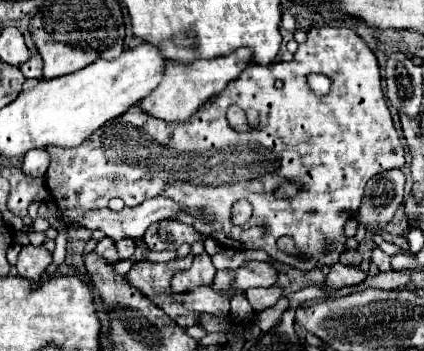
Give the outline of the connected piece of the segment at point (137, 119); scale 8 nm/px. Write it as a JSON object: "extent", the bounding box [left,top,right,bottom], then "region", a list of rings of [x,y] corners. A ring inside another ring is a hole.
{"extent":[45,28,405,270],"region":[[[311,28],[307,32],[307,40],[299,44],[294,60],[273,62],[271,66],[251,64],[245,68],[245,72],[241,72],[239,80],[229,84],[217,98],[209,98],[201,110],[195,112],[195,116],[183,122],[169,122],[169,130],[165,120],[149,116],[139,106],[133,106],[117,120],[111,120],[93,132],[93,136],[89,136],[89,140],[85,140],[81,146],[51,146],[49,154],[51,166],[45,174],[45,182],[59,208],[95,210],[107,206],[111,198],[123,198],[125,206],[137,206],[147,198],[169,196],[175,198],[177,204],[195,218],[193,228],[199,234],[217,240],[223,248],[233,248],[237,252],[261,248],[273,260],[291,264],[299,270],[311,270],[319,266],[317,258],[323,252],[325,240],[333,244],[335,254],[341,254],[347,240],[343,226],[359,210],[367,180],[379,172],[403,168],[405,164],[403,146],[383,98],[377,58],[351,28]],[[309,74],[325,74],[331,80],[329,94],[317,96],[307,84]],[[275,80],[283,80],[285,86],[277,90],[273,84]],[[231,104],[237,104],[245,110],[253,130],[239,134],[229,126],[225,112]],[[285,182],[301,186],[301,190],[293,198],[277,200],[273,194]],[[239,198],[247,198],[251,202],[253,216],[249,224],[233,226],[231,206]],[[201,208],[215,216],[213,224],[199,220]],[[281,236],[291,236],[295,244],[311,258],[301,260],[279,252],[275,242]]]}

